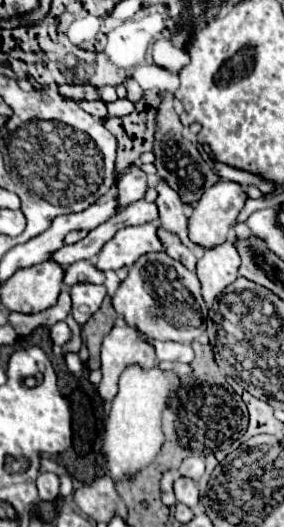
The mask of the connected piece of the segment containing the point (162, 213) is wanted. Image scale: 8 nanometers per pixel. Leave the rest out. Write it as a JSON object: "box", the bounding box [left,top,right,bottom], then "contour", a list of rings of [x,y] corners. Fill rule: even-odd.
{"box":[157,182,203,256],"contour":[[[165,182],[157,184],[159,190],[159,198],[157,198],[157,206],[159,206],[159,222],[165,230],[171,230],[175,236],[179,236],[179,240],[193,252],[197,252],[197,256],[203,254],[203,246],[191,242],[187,238],[187,212],[185,212],[185,204],[181,202],[179,194],[175,190],[171,190]]]}

